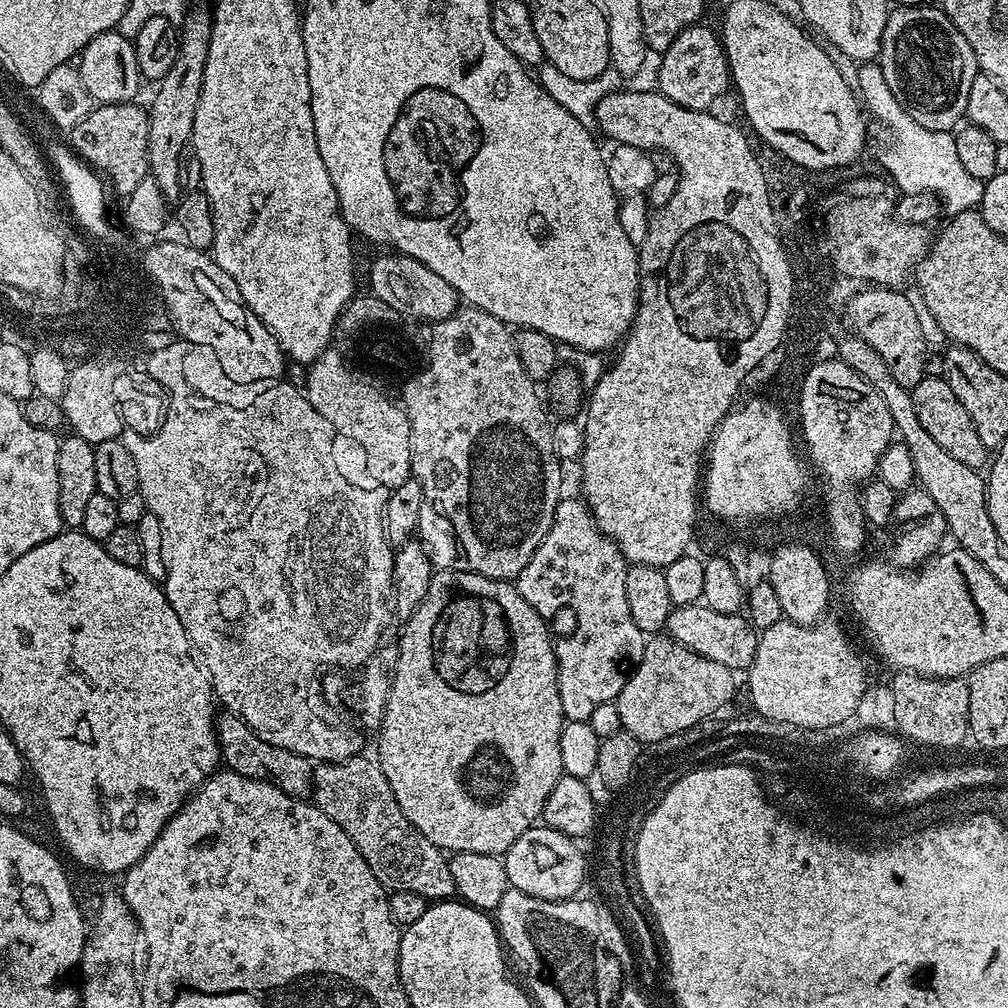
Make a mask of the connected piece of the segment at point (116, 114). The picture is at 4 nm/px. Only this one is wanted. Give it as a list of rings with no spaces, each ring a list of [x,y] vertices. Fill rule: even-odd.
[[[129,102],[126,104],[101,104],[99,106],[93,107],[92,113],[86,118],[82,118],[82,122],[78,122],[78,126],[74,126],[70,129],[70,147],[73,152],[80,157],[80,159],[88,164],[89,167],[93,168],[100,174],[101,177],[110,185],[111,191],[116,191],[120,198],[127,198],[127,196],[132,193],[134,186],[138,186],[138,182],[142,182],[149,175],[148,170],[148,113],[143,107],[139,108],[139,103]]]

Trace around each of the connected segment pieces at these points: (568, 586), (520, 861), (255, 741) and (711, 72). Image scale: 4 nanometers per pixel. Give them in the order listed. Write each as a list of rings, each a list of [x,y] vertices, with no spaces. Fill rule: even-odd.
[[[564,498],[554,510],[554,522],[546,538],[542,538],[538,550],[534,550],[530,562],[526,562],[522,574],[514,581],[522,598],[530,602],[530,606],[545,622],[550,622],[556,645],[558,698],[562,698],[565,721],[588,721],[598,706],[613,703],[627,682],[629,672],[642,658],[646,636],[638,630],[638,626],[634,626],[630,606],[626,603],[626,574],[629,567],[616,543],[597,526],[592,511],[583,499]]]
[[[534,826],[510,846],[502,859],[511,887],[543,900],[570,900],[584,884],[584,856],[573,837],[547,826]]]
[[[227,710],[221,711],[216,719],[216,743],[220,746],[219,759],[229,772],[237,772],[246,778],[254,778],[262,782],[270,782],[291,796],[307,797],[312,790],[313,761],[304,756],[294,754],[290,750],[282,750],[282,746],[270,746],[254,730],[250,730],[241,716]]]
[[[697,22],[674,38],[672,45],[663,52],[657,80],[658,91],[670,98],[670,102],[699,112],[711,109],[711,104],[730,88],[728,56],[721,37],[702,25]]]

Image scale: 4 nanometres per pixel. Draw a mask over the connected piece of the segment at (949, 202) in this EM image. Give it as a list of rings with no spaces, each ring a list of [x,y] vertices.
[[[864,62],[859,65],[858,86],[858,96],[867,115],[871,119],[873,116],[888,131],[888,141],[880,152],[880,164],[888,171],[887,179],[901,193],[923,192],[935,196],[945,213],[955,214],[975,209],[979,205],[984,185],[962,166],[958,150],[954,150],[955,135],[952,132],[935,132],[926,130],[926,126],[918,126],[918,122],[914,122],[914,118],[906,114],[894,94],[890,94],[886,86],[886,74],[882,74],[879,63]]]

